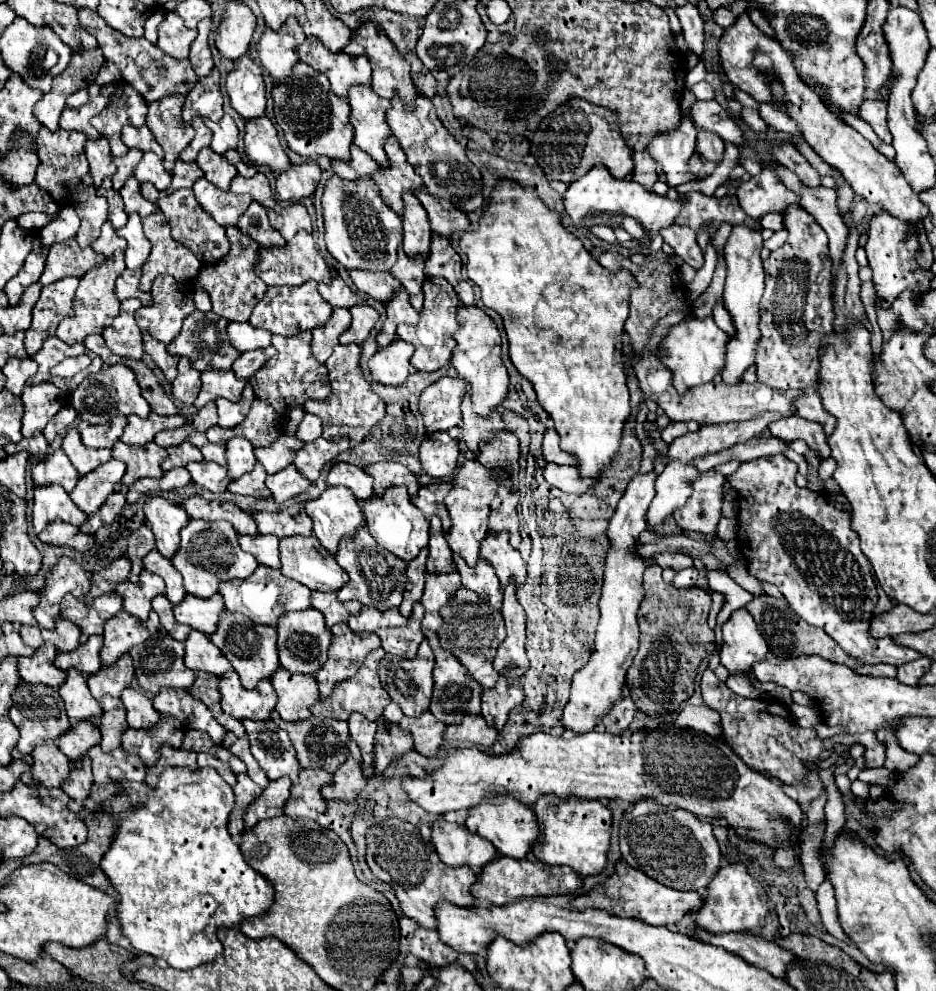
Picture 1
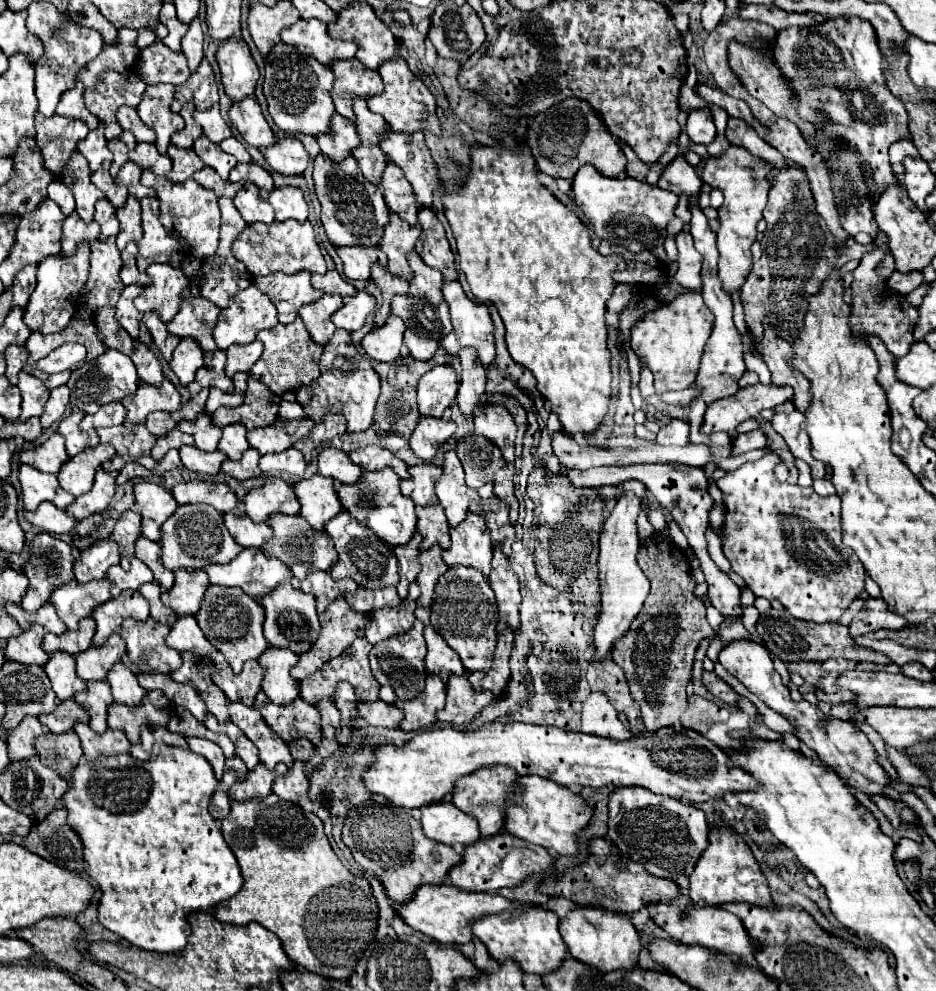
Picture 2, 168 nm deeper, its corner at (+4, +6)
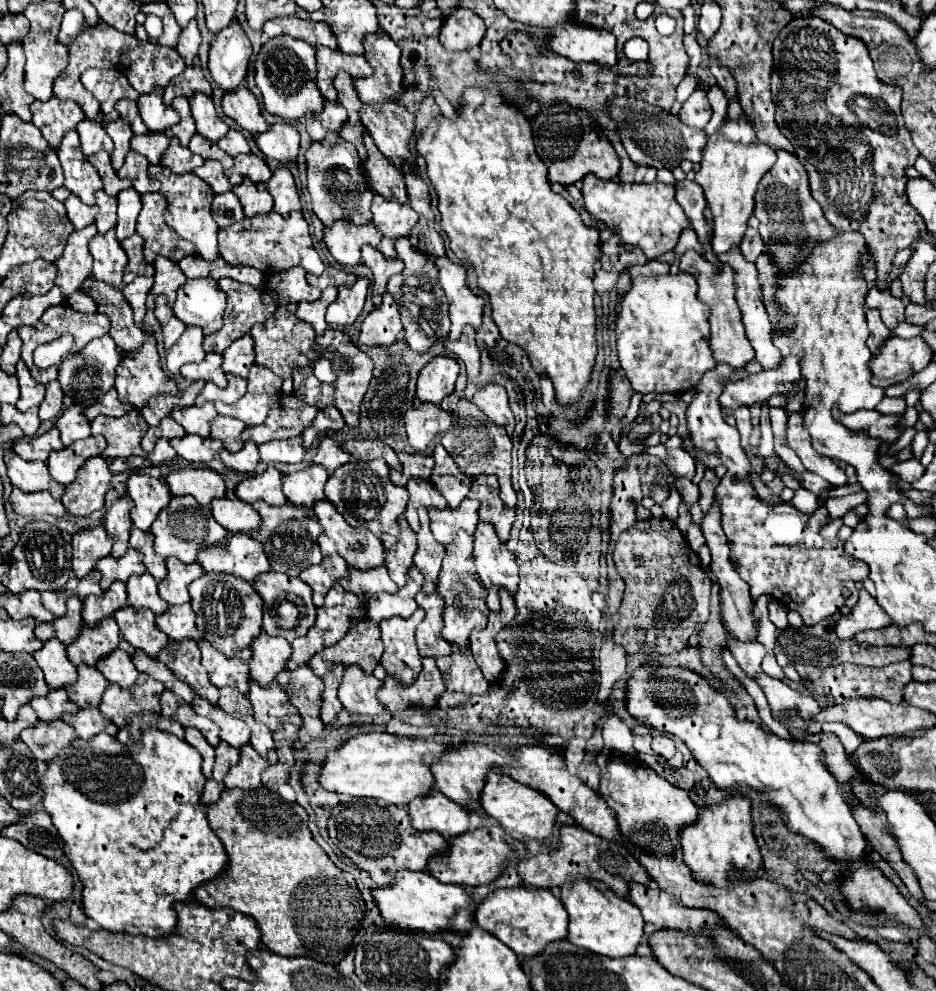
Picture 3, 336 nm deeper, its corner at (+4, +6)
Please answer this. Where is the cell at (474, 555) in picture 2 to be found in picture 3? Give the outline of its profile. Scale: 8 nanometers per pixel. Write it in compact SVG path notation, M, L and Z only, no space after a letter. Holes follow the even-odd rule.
M465 499L463 505L455 511L451 511L451 509L443 509L443 511L433 509L433 511L429 511L433 537L439 543L453 543L459 531L465 531L473 537L475 531L477 531L477 525L479 525L477 509L479 509L479 501Z

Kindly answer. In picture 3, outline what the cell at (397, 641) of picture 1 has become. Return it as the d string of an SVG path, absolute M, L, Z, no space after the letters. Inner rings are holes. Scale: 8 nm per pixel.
M411 569L407 573L407 585L399 589L399 593L389 595L389 593L377 593L377 597L371 597L367 603L367 619L379 625L381 621L389 617L411 617L417 609L415 595L421 591L423 577L419 569Z

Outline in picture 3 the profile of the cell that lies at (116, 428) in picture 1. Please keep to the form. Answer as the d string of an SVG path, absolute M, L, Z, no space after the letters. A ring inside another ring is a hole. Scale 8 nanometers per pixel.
M111 389L109 393L105 393L103 397L99 397L99 401L91 407L85 409L85 417L89 421L93 421L99 415L107 415L107 417L123 417L131 411L131 405L123 405L117 397L117 391Z

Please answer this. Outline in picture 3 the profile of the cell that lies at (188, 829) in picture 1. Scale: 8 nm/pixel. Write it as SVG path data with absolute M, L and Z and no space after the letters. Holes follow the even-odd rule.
M145 727L143 737L133 745L121 745L105 733L91 741L75 739L71 749L49 761L43 777L43 807L63 837L65 853L83 883L83 911L99 927L151 939L165 937L177 927L173 905L193 901L197 887L225 875L229 867L225 847L209 827L199 799L207 781L201 765L197 749L155 727Z

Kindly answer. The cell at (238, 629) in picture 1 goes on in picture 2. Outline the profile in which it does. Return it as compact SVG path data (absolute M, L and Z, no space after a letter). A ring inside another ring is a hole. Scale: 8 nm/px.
M209 585L207 593L201 601L199 615L195 615L195 617L197 617L197 623L199 623L201 631L205 633L205 637L215 645L217 651L221 651L225 655L227 663L233 667L235 673L239 673L243 669L245 661L259 659L261 653L269 647L267 639L263 637L263 621L265 621L263 607L253 597L247 597L247 593L243 593L243 589Z

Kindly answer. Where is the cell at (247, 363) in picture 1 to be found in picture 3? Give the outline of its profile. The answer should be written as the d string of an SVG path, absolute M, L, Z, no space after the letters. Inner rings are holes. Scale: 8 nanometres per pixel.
M243 335L241 339L233 341L231 347L223 353L223 365L221 365L221 369L225 373L247 377L249 367L255 361L253 347L255 347L255 341L253 341L251 335Z

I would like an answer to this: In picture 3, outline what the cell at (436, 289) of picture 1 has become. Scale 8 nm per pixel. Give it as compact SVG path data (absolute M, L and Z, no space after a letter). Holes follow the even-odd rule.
M409 239L395 241L395 249L405 263L403 273L391 277L387 291L395 297L395 303L399 305L401 323L405 331L405 341L415 353L427 353L437 341L443 341L449 335L449 313L447 313L447 297L437 283L437 265L431 257L419 253L411 247Z

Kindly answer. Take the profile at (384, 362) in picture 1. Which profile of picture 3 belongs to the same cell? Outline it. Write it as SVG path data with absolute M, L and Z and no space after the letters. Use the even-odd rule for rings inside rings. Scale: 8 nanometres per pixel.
M385 293L383 297L383 305L379 309L373 309L363 325L361 325L361 333L359 333L359 341L363 345L391 345L397 341L397 337L401 335L401 321L399 321L399 309L393 301L393 297L389 293Z

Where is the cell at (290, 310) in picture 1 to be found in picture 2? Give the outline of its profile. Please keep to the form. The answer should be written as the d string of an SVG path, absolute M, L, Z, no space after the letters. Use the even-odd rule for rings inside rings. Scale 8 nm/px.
M301 271L295 275L269 273L265 277L253 277L253 283L267 293L273 305L279 311L279 323L291 323L297 317L297 311L305 303L313 303L323 297L317 289L311 287L311 273Z

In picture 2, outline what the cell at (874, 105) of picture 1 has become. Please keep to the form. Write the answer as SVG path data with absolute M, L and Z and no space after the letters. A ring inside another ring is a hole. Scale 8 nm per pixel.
M909 137L897 140L891 151L893 151L893 153L891 153L891 161L893 161L893 163L901 161L901 159L907 157L907 155L919 157L919 153L917 153L917 149L915 149L915 145Z

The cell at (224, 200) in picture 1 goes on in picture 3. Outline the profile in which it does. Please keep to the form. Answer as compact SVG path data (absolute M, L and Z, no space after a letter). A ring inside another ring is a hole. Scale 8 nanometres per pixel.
M207 159L203 167L195 169L195 175L201 177L203 181L207 181L215 193L225 193L225 191L231 191L231 189L233 189L233 185L231 185L231 181L225 177L225 171L223 171L223 167L219 165L219 161Z

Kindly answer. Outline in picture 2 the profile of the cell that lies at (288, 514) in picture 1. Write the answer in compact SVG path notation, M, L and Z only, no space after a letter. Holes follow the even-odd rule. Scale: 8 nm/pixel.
M267 477L265 483L257 489L251 489L245 499L245 513L253 521L265 521L271 513L285 513L285 515L297 515L299 513L299 501L283 479L279 477Z

